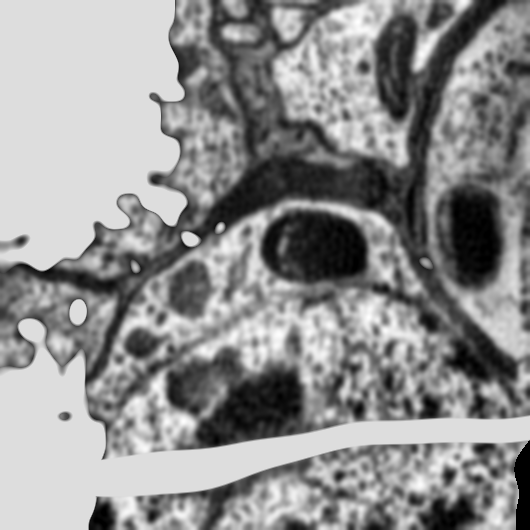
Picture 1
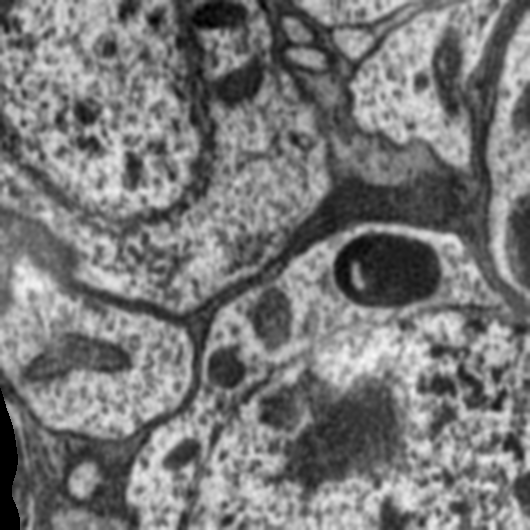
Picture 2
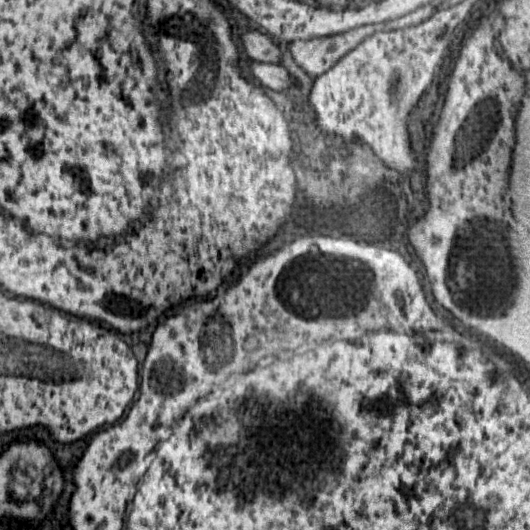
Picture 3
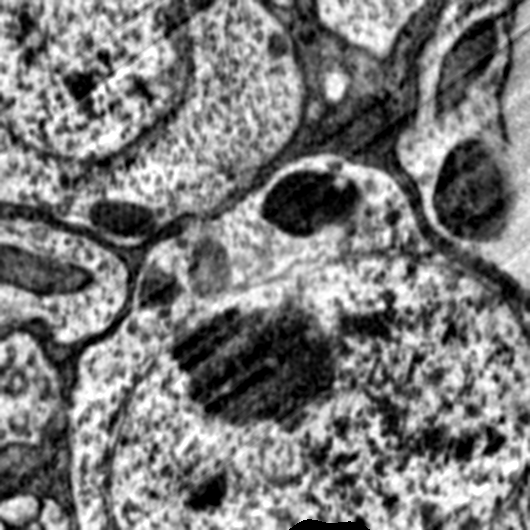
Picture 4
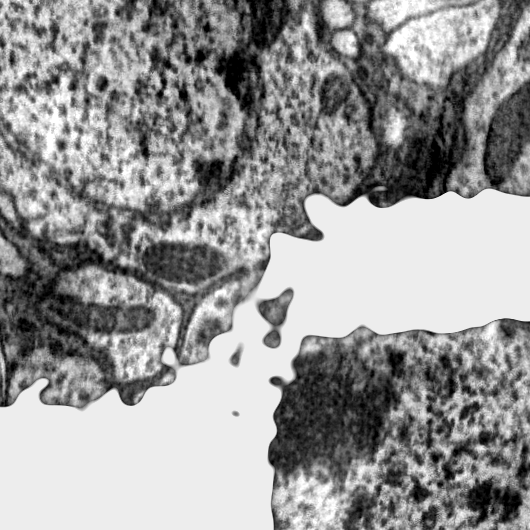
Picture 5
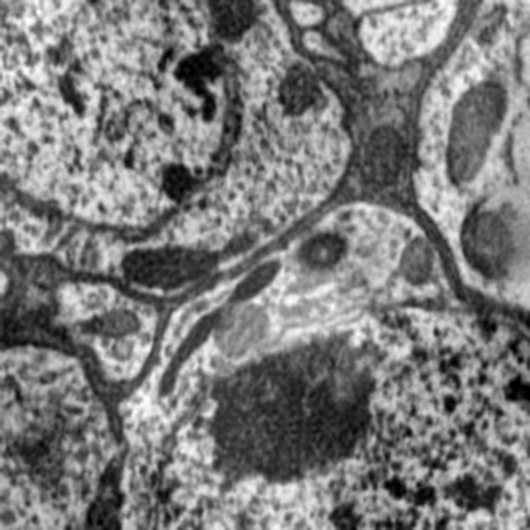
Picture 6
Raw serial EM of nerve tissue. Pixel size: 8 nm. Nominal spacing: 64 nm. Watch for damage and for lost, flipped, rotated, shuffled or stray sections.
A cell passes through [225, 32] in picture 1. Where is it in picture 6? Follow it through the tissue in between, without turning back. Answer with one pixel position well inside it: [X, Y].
[318, 46]

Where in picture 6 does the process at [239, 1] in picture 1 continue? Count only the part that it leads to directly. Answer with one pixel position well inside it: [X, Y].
[305, 13]

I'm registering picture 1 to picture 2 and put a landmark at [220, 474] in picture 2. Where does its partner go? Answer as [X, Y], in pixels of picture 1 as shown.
[124, 444]

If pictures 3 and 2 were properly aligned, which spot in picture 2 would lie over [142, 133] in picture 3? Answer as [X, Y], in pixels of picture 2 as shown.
[193, 123]

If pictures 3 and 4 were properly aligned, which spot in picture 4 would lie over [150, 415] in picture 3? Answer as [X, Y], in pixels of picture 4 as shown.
[138, 328]

